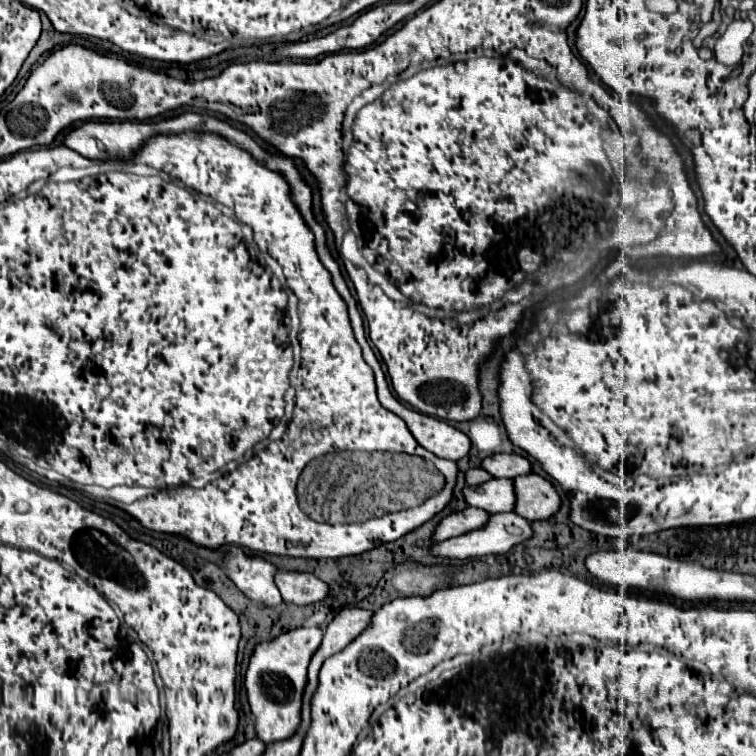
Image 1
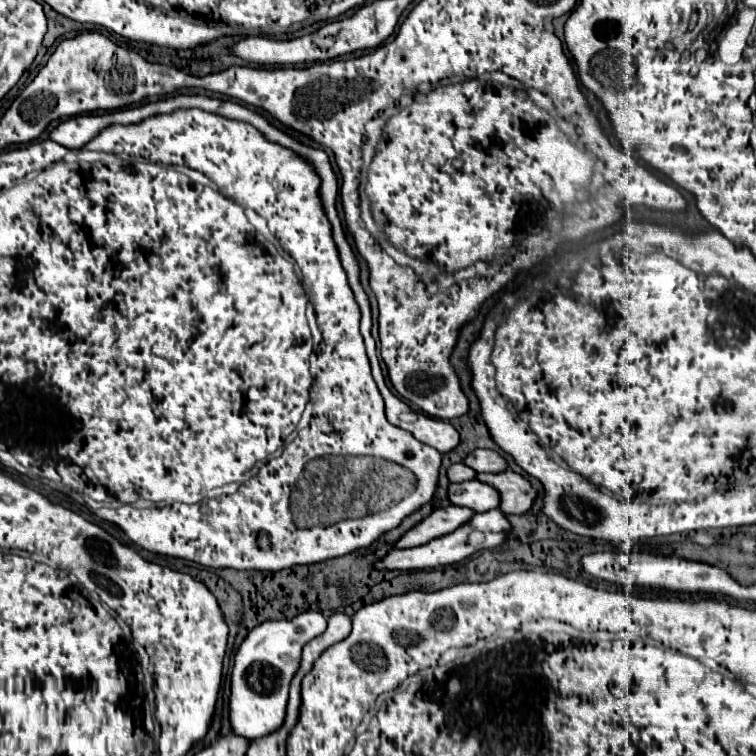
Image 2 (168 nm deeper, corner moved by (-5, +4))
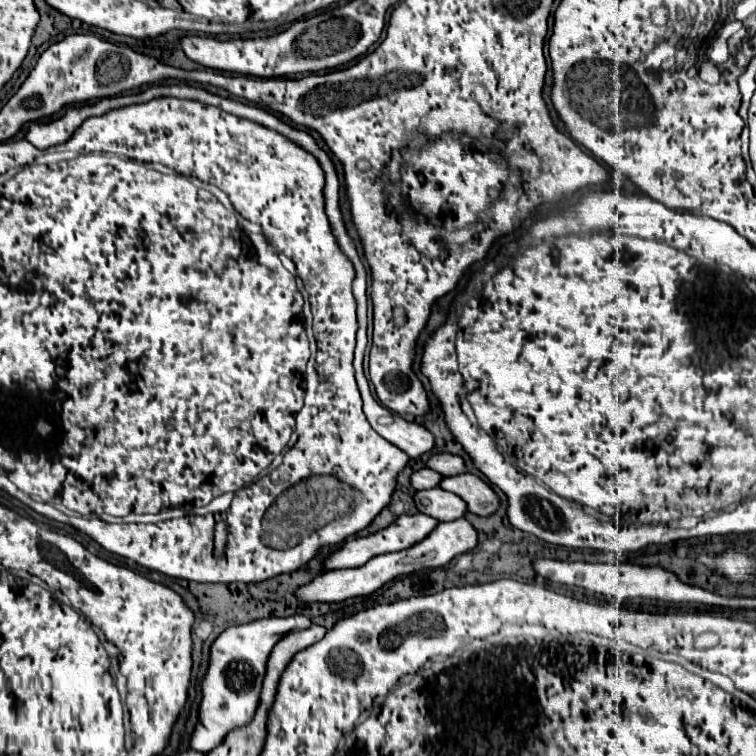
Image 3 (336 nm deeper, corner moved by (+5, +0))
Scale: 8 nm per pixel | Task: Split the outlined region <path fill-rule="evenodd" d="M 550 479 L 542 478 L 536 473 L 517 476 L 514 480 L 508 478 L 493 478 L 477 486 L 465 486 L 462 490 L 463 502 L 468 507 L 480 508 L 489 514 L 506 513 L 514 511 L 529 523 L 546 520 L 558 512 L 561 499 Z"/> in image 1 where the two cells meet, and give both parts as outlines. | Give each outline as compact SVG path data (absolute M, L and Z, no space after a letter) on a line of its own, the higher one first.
M529 473L512 481L516 498L514 512L529 523L549 519L562 506L556 486L550 479Z
M493 478L477 486L465 486L463 502L468 507L480 508L489 514L506 513L515 509L513 481L508 478Z

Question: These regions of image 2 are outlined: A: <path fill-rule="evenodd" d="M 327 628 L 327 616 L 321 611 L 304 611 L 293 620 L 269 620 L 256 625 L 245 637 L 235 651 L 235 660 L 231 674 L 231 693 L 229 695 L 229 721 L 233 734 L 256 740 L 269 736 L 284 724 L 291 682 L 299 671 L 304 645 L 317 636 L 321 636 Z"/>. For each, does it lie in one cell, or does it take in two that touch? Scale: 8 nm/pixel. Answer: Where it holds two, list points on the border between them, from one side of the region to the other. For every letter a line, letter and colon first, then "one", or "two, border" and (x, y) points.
A: one

